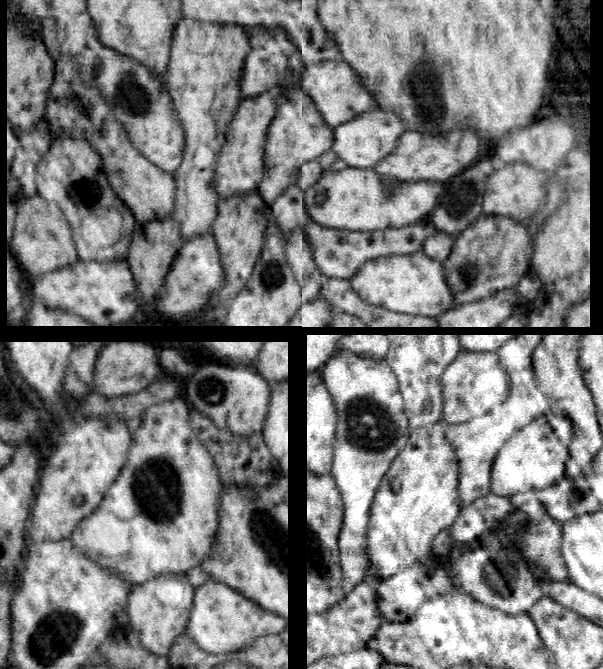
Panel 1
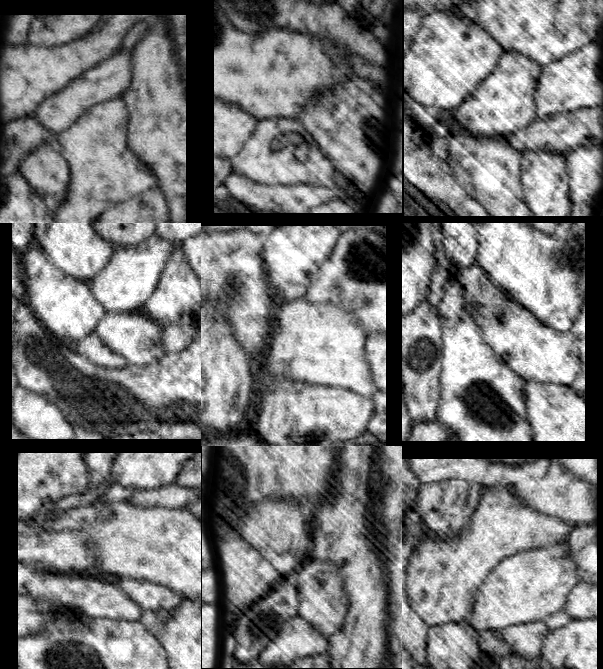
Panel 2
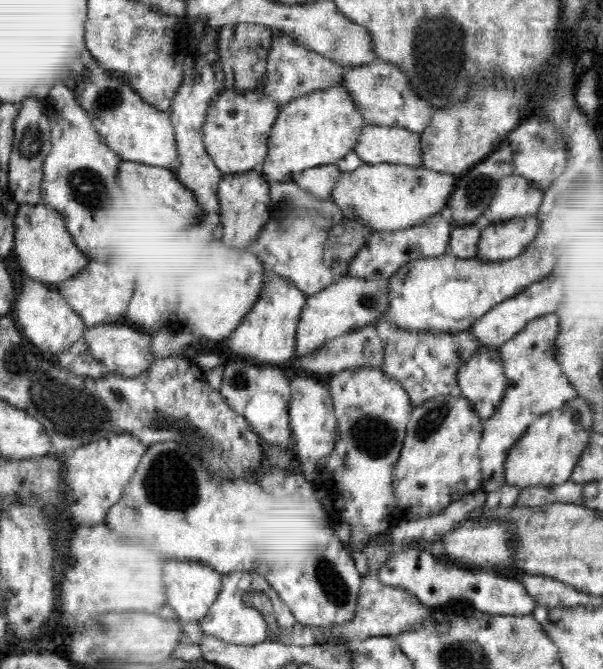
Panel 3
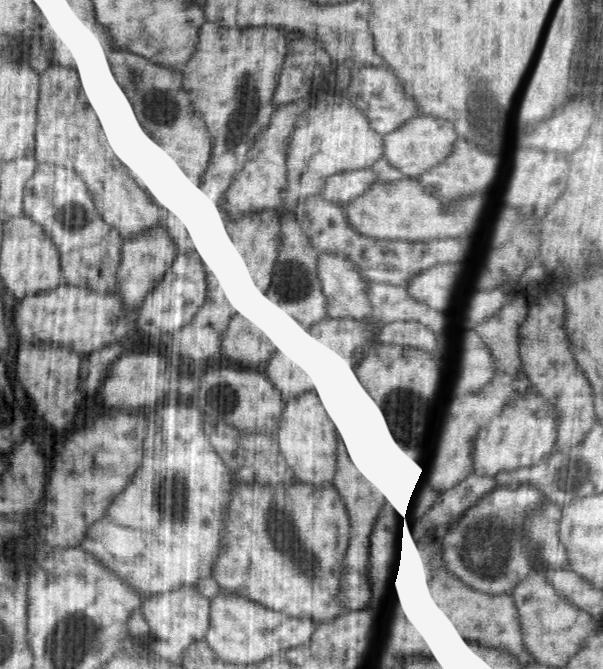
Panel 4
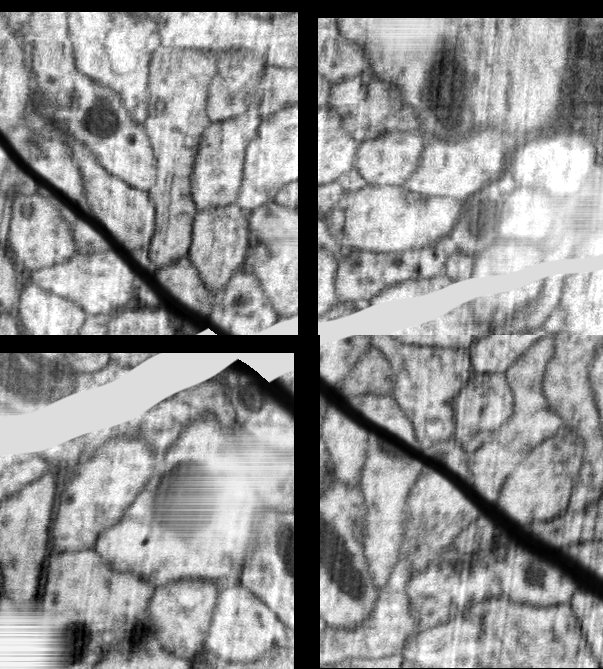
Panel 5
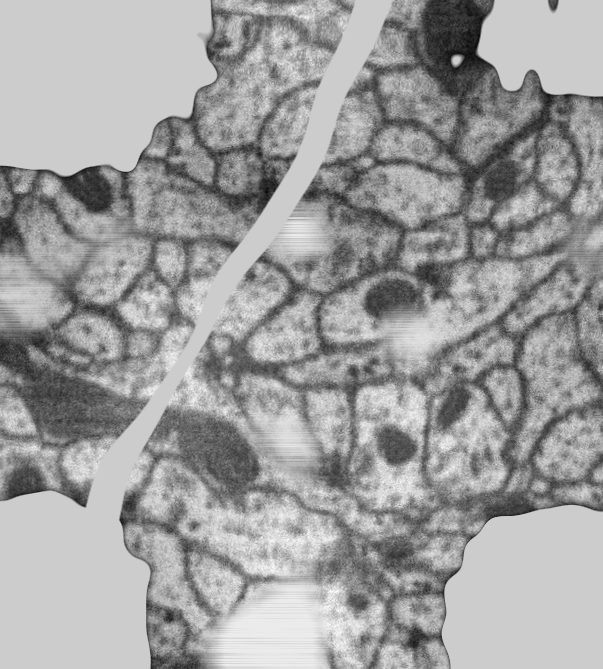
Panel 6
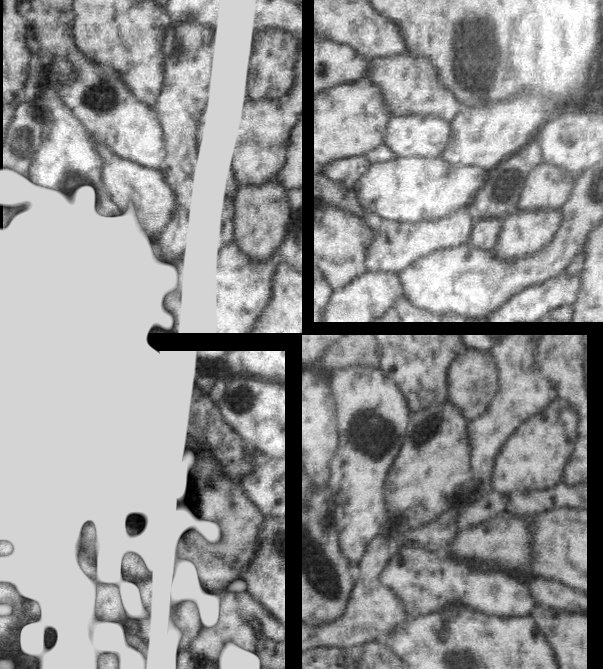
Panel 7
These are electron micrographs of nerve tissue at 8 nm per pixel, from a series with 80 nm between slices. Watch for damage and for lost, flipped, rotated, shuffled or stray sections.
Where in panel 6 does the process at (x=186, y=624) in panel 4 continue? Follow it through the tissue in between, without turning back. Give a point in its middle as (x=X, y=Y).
(x=218, y=585)

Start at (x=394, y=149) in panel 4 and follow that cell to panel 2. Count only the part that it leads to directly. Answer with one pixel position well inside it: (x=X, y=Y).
(x=588, y=601)

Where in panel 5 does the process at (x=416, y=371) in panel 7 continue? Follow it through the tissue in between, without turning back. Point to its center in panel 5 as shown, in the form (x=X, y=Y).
(x=427, y=383)

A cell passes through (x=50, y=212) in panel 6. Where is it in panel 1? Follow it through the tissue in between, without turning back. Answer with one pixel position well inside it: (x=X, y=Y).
(x=43, y=241)

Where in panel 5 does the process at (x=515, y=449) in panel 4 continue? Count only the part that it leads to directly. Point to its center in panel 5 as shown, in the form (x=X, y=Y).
(x=542, y=486)

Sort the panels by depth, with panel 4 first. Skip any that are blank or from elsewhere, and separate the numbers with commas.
4, 1, 5, 7, 3, 2, 6

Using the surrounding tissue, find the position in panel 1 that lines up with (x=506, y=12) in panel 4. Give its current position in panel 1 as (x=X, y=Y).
(x=454, y=14)

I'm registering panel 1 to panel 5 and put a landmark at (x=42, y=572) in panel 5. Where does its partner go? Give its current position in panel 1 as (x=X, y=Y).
(x=29, y=560)

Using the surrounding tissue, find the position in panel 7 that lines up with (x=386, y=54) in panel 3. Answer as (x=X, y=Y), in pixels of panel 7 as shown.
(x=423, y=44)

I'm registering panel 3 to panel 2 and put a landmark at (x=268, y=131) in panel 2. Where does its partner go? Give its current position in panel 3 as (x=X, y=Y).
(x=238, y=586)

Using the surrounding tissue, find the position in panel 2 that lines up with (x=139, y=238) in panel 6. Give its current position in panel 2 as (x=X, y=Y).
(x=169, y=235)

